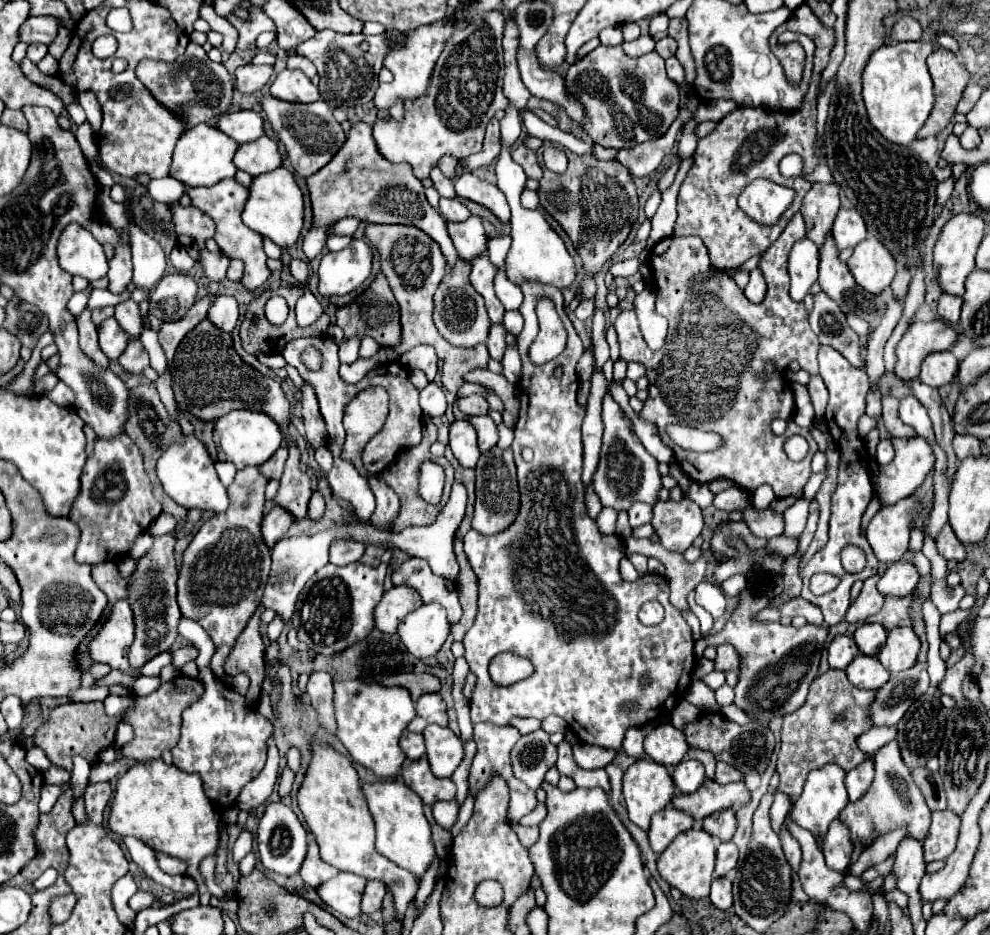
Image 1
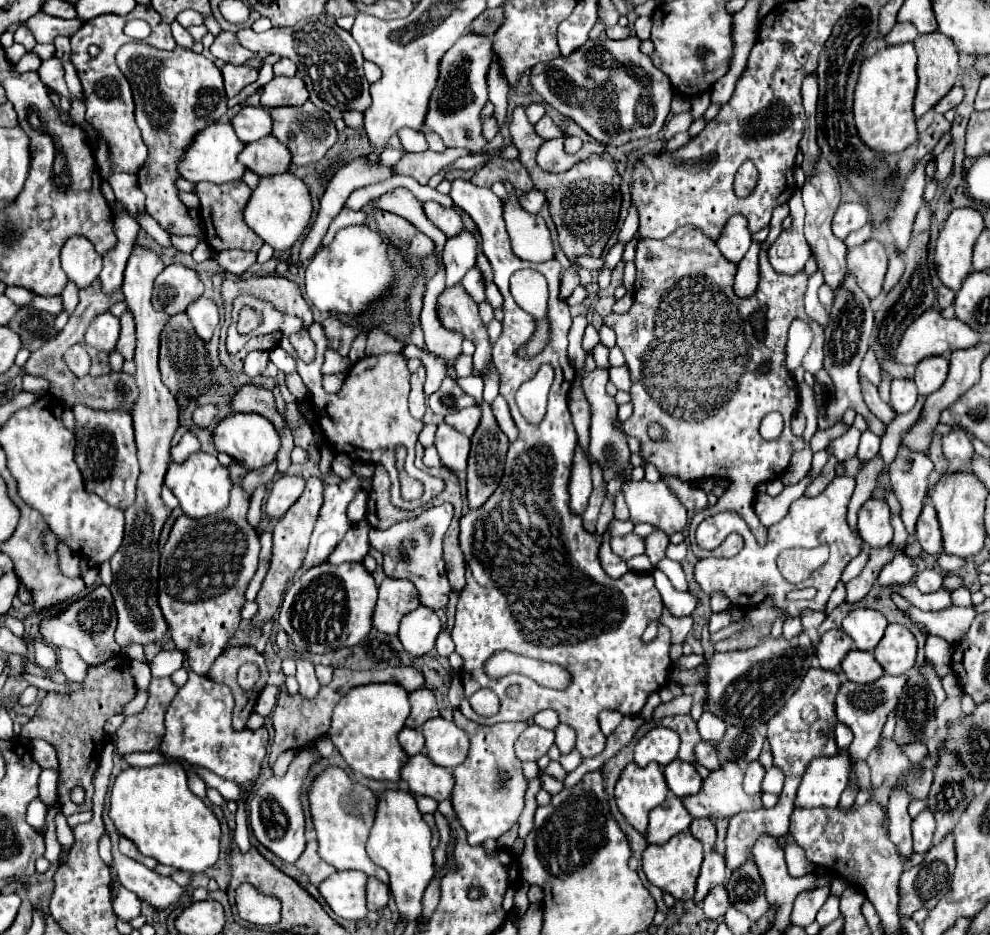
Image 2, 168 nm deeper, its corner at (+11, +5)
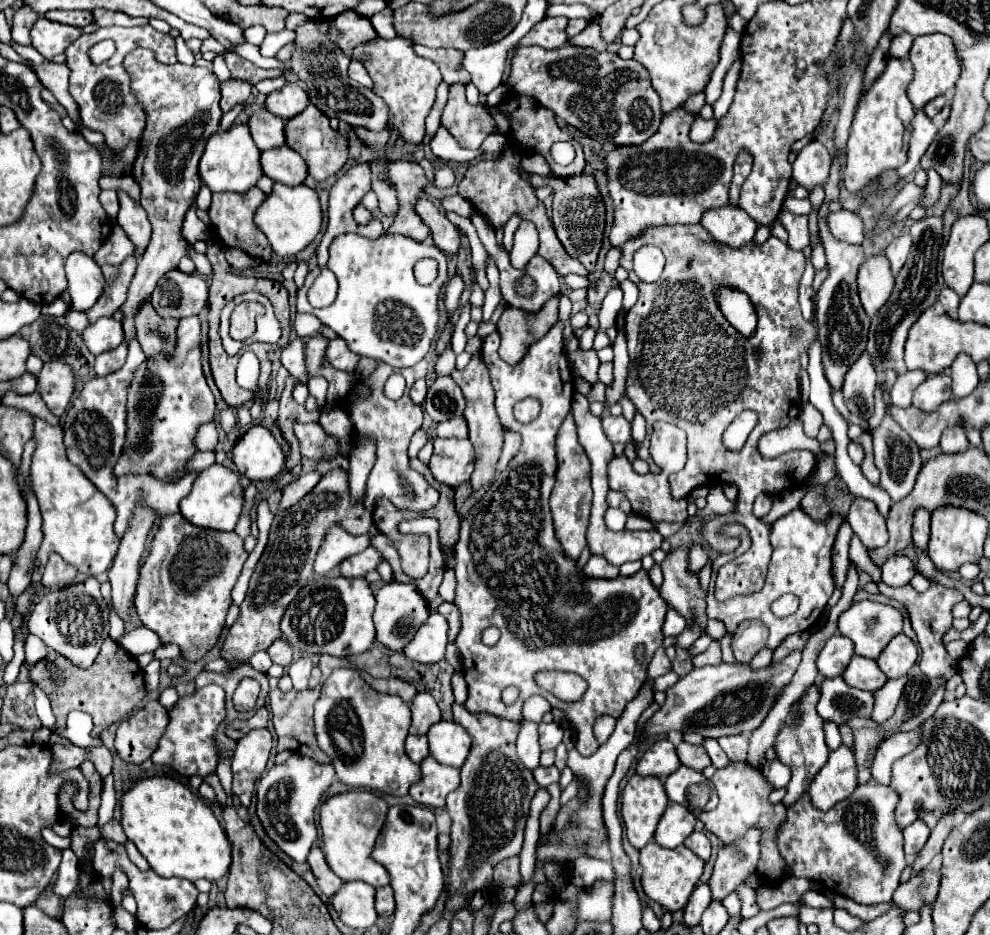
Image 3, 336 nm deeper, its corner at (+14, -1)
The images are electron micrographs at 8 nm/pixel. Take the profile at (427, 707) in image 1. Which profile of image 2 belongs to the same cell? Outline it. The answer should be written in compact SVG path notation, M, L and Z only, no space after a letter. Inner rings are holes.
M419 688L419 690L411 692L409 702L411 702L411 714L405 722L407 728L419 728L425 720L431 720L431 718L439 716L437 700L435 700L433 692L427 690L427 688Z

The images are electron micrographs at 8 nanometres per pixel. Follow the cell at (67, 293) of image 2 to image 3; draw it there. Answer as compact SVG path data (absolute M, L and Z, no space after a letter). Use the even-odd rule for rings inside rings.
M56 298L54 302L42 306L42 314L48 314L48 316L62 316L66 310L68 310L68 306L64 304L62 298Z

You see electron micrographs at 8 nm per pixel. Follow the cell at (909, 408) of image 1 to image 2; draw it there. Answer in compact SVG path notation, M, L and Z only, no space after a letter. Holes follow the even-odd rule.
M893 380L891 382L891 408L897 414L905 414L915 406L917 400L917 388L913 380Z

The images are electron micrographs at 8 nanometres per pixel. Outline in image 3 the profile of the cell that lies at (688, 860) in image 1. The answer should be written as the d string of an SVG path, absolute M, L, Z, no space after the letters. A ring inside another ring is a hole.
M650 842L640 850L640 866L642 866L642 888L650 900L660 904L662 908L676 912L688 904L688 898L702 876L704 862L686 846L678 846L674 850L662 848L656 842Z

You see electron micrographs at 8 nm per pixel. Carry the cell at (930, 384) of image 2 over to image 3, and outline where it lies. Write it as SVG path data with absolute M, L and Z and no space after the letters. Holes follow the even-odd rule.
M934 374L928 376L916 390L912 398L912 406L934 412L940 404L952 400L952 380L948 374Z

